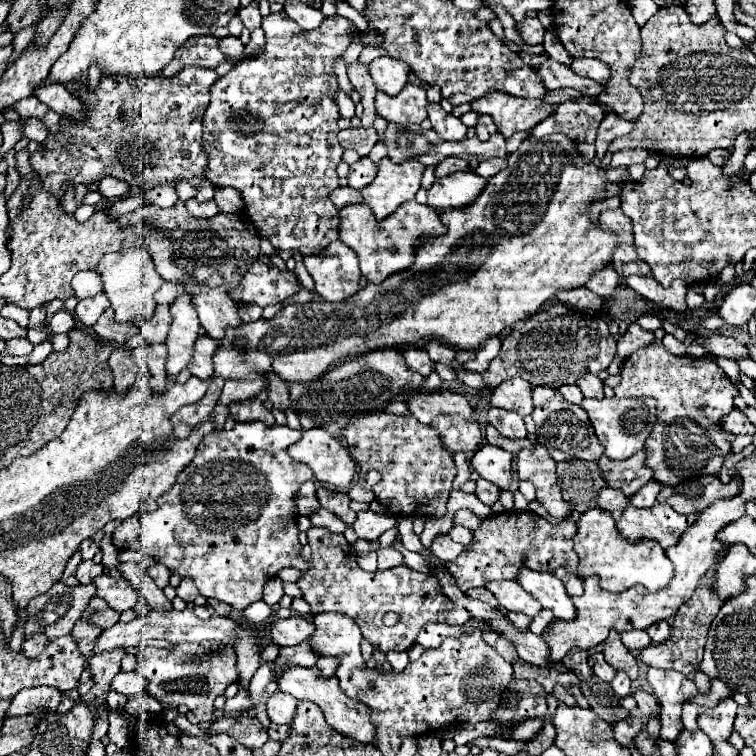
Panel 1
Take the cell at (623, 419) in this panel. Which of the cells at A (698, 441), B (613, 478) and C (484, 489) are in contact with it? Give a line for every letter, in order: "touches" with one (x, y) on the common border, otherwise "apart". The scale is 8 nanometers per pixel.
A: touches (649, 435)
B: touches (622, 459)
C: apart

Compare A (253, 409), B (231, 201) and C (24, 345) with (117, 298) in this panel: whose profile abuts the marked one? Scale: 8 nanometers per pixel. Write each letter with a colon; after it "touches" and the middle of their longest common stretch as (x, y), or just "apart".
A: apart
B: apart
C: apart

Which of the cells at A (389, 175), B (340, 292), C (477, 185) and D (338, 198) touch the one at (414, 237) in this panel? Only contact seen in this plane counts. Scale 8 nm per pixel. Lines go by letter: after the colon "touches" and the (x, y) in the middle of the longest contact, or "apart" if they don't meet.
A: touches (390, 214)
B: touches (352, 251)
C: touches (432, 208)
D: touches (350, 205)

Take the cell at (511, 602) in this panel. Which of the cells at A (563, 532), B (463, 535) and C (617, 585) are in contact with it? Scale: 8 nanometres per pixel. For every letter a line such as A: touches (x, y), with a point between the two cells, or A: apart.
A: touches (500, 579)
B: apart
C: apart

